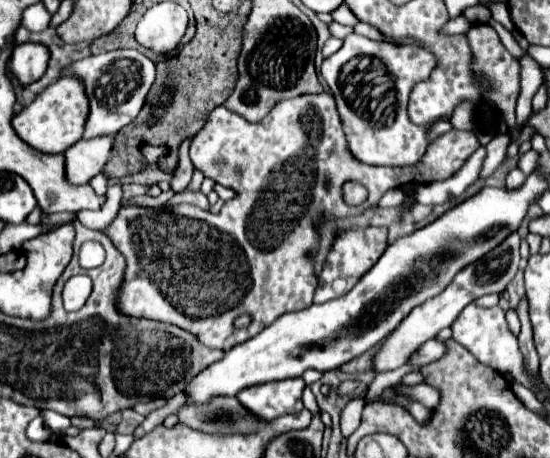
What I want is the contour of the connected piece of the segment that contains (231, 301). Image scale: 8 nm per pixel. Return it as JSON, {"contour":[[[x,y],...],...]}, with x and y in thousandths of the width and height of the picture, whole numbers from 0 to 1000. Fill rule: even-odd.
{"contour":[[[600,201],[516,218],[473,266],[451,266],[429,245],[396,231],[382,245],[371,279],[349,301],[345,349],[371,384],[429,415],[433,428],[378,476],[338,476],[338,467],[324,467],[324,459],[222,450],[211,480],[189,502],[229,563],[229,603],[215,646],[215,672],[233,690],[320,707],[353,729],[371,755],[415,769],[429,751],[473,729],[513,686],[542,681],[567,664],[567,642],[575,633],[567,555],[578,533],[575,485],[585,472],[618,476],[655,467],[665,454],[680,454],[702,415],[760,402],[764,380],[771,402],[811,393],[840,367],[869,319],[873,310],[858,284],[818,284],[796,297],[753,362],[669,362],[640,341]],[[633,393],[655,397],[669,415],[662,445],[633,450],[625,441],[622,406]],[[440,686],[451,686],[458,703],[447,716],[429,716],[425,699]]]}

